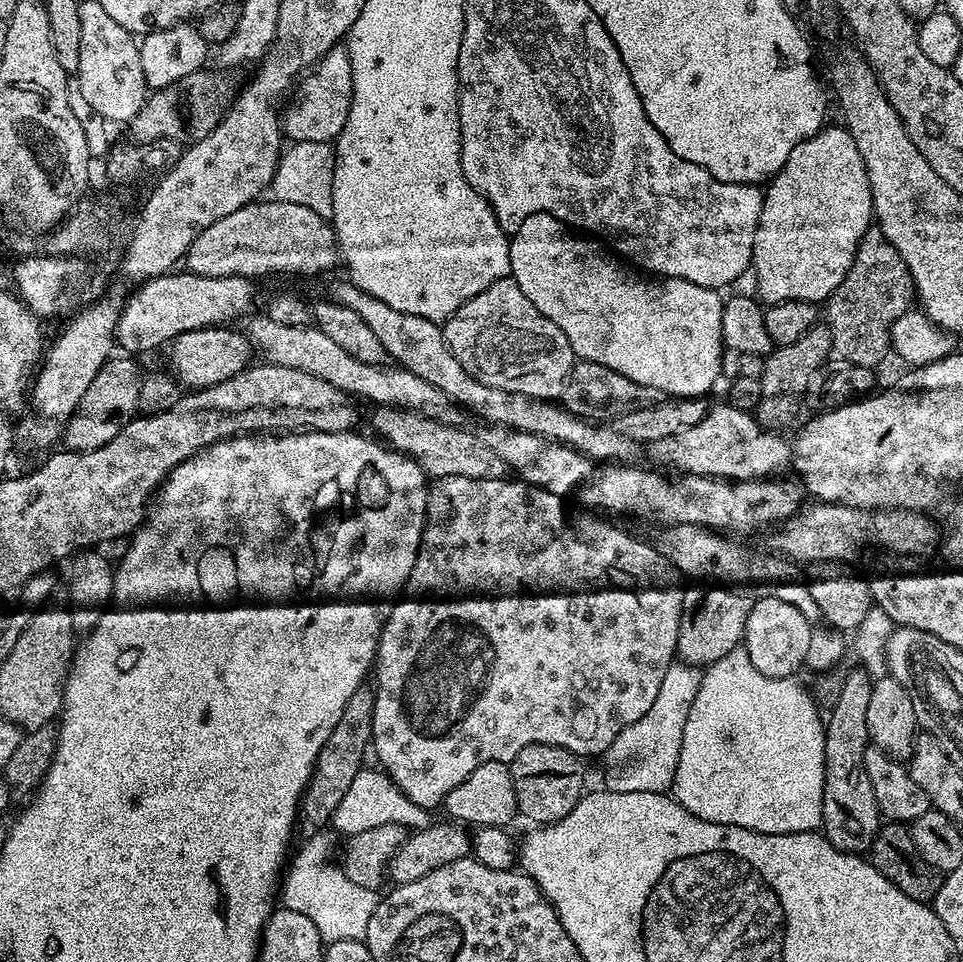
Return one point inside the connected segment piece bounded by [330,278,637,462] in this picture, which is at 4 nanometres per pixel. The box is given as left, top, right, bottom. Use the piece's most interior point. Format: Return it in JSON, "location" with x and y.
{"location":[417,344]}

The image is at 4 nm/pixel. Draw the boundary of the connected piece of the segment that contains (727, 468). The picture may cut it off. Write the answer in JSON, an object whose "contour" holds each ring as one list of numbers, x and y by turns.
{"contour":[[727,402,721,404,713,403,702,422,696,422,690,426,690,430,682,430,673,436,651,441,652,452,662,463,672,463,674,467,681,468,681,473,690,476,715,476,730,481,737,480,766,480,769,478,780,478,784,472,793,467,792,444,780,437,781,433,776,430,766,430,759,423,751,411,736,409,734,405]]}

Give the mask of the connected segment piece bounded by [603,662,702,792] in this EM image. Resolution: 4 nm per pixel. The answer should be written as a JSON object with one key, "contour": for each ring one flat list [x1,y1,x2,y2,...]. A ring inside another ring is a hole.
{"contour":[[674,662,662,678,662,687,658,689,658,698,654,706,638,718,626,730,614,738,608,747,604,760,605,778,603,787,610,792,668,792,678,766,678,754,682,750,682,730,686,730,686,718,690,715,690,706,698,695,698,686,702,672,691,664]]}

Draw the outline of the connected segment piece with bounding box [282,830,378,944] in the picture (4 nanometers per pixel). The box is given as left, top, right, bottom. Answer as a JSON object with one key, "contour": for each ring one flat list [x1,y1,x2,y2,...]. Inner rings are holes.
{"contour":[[328,830,313,831,316,833,291,857,282,880,283,907,306,914,306,918,318,926,318,934,328,944,364,940,366,926,370,926,370,914,376,909,377,893,366,886,358,886,358,882,350,882,343,868,328,865,332,856,333,833,324,831]]}

